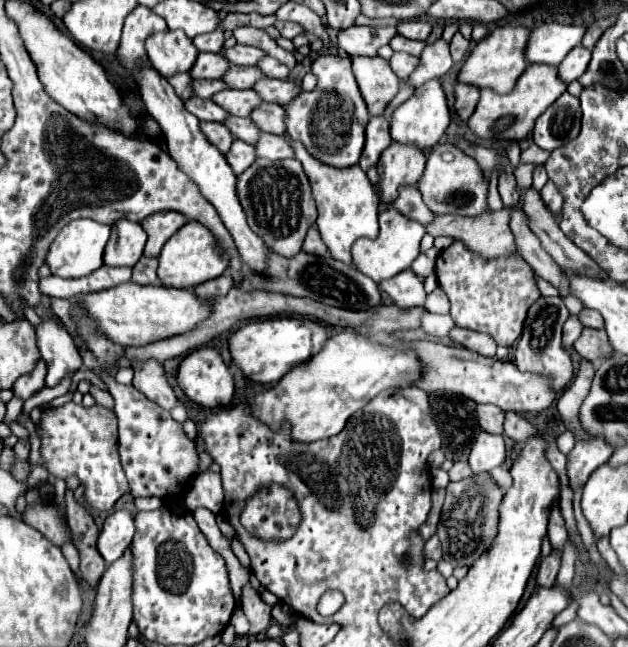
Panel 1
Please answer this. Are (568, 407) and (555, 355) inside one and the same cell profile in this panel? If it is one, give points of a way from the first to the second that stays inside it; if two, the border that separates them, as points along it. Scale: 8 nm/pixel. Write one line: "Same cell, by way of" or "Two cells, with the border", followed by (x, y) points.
Two cells, with the border (559, 395), (573, 382), (575, 372), (577, 370), (577, 363), (576, 361), (572, 360), (572, 357), (569, 355), (569, 352), (566, 352), (566, 348)

